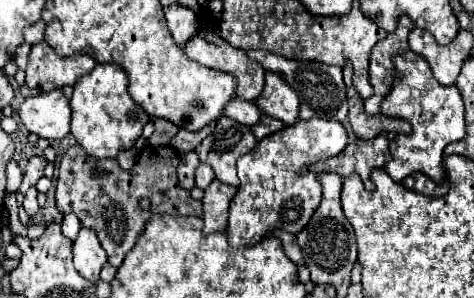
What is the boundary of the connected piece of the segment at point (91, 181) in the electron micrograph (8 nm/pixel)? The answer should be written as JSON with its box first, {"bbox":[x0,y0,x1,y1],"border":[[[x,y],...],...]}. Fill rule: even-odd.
{"bbox":[56,144,202,268],"border":[[[76,144],[64,154],[60,162],[56,208],[62,214],[76,214],[84,228],[94,230],[108,254],[108,262],[118,268],[140,238],[144,224],[150,220],[150,214],[202,216],[202,204],[194,200],[188,190],[180,188],[176,168],[178,152],[172,146],[146,146],[132,170],[120,170],[116,160],[92,158]],[[94,172],[98,172],[98,176],[94,176]],[[142,198],[152,202],[152,210],[144,212],[140,208]]]}

